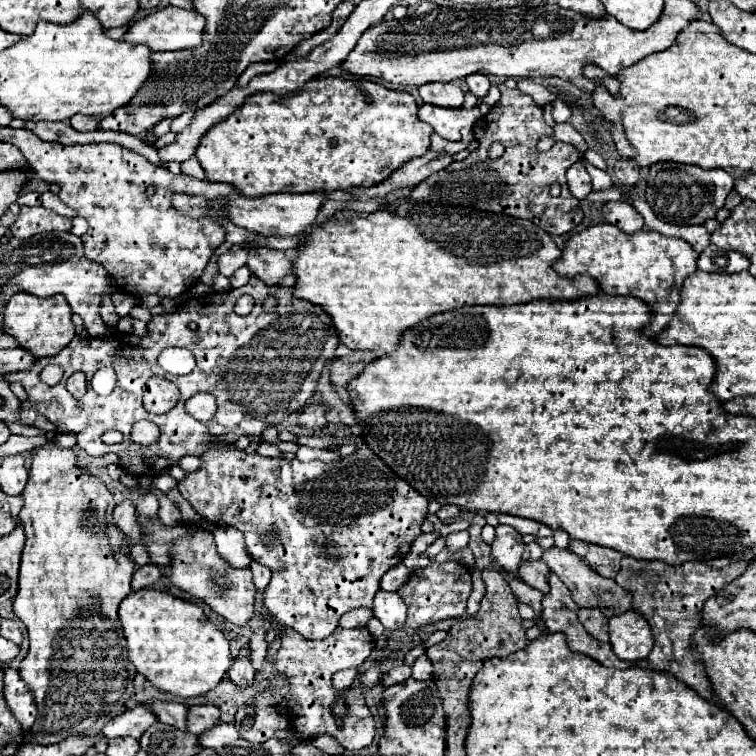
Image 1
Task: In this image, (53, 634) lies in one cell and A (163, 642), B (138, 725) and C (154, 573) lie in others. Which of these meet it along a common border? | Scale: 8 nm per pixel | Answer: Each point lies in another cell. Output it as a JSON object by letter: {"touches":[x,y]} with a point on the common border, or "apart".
{"A":{"touches":[123,633]},"B":{"touches":[115,716]},"C":{"touches":[131,579]}}

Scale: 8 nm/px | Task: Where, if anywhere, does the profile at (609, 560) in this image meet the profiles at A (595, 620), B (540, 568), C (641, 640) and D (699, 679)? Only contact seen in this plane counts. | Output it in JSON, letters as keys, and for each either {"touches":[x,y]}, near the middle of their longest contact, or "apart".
{"A":"apart","B":"apart","C":"apart","D":{"touches":[619,568]}}

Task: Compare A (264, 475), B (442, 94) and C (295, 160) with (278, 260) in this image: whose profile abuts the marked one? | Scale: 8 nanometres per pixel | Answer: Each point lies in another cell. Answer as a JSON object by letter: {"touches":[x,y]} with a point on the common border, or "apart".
{"A":"apart","B":"apart","C":"apart"}

